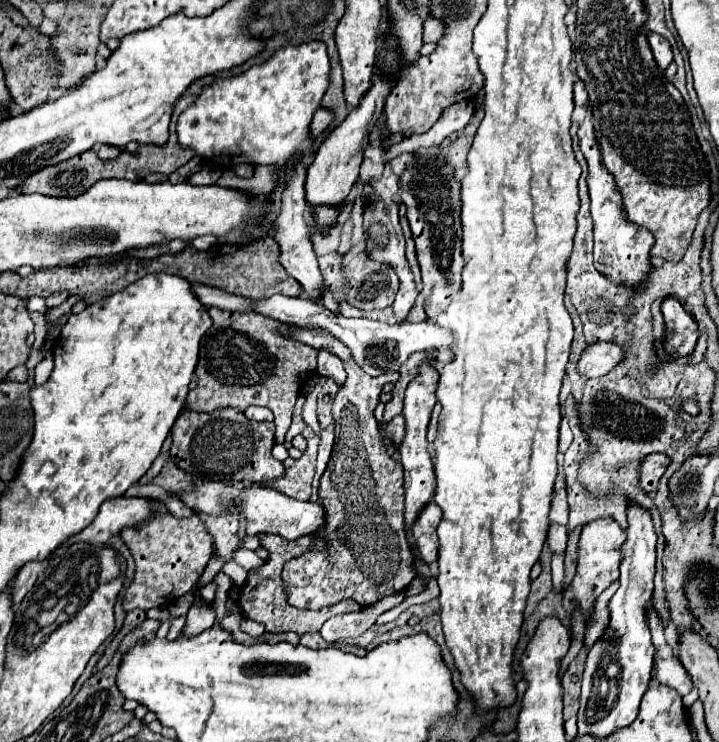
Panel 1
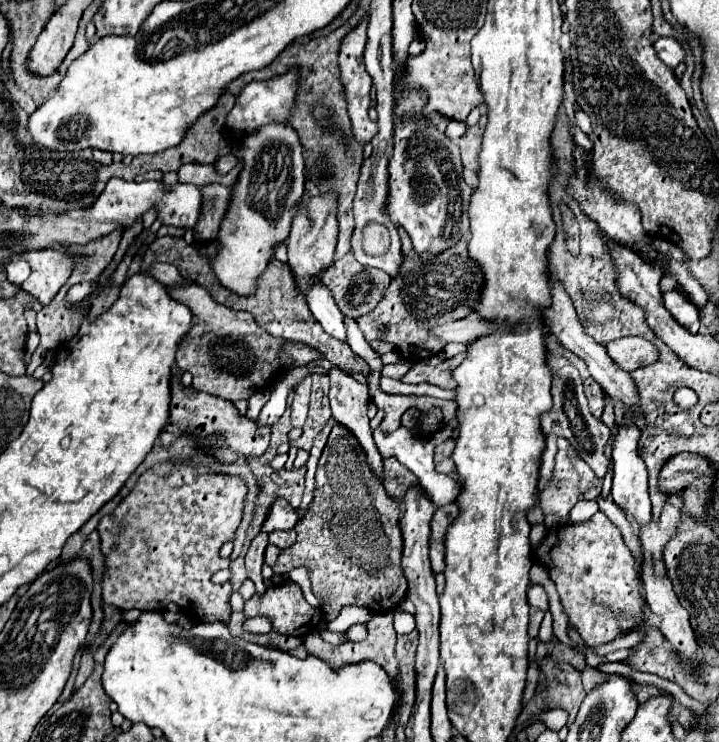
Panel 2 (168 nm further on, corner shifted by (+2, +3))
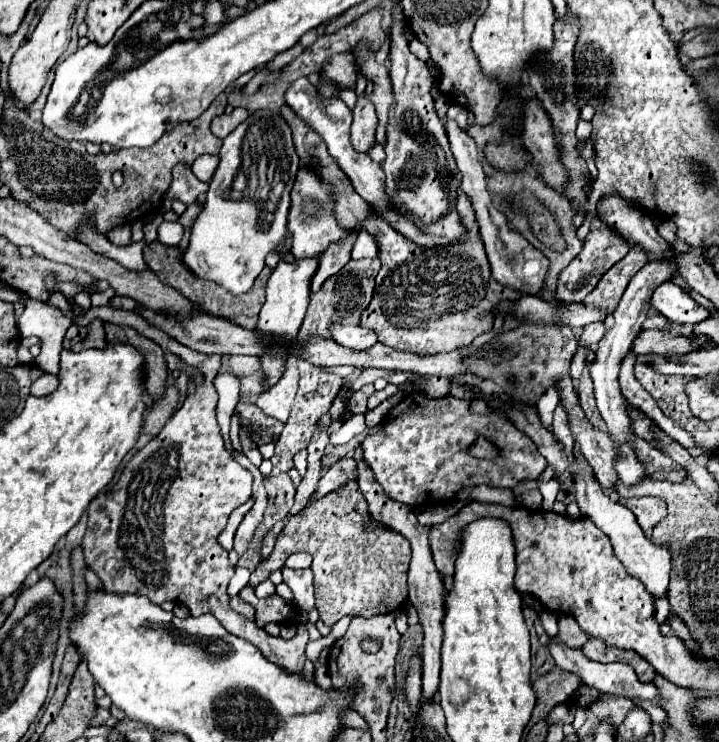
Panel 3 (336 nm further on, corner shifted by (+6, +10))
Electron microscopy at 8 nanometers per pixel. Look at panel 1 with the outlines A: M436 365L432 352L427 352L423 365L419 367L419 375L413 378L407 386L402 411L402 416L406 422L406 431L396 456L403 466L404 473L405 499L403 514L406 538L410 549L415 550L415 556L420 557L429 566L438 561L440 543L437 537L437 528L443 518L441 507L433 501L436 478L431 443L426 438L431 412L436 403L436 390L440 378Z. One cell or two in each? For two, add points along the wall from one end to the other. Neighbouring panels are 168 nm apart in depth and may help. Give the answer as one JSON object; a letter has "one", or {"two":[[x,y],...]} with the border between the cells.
{"A":{"two":[[432,501],[419,513],[411,527],[415,549]]}}

